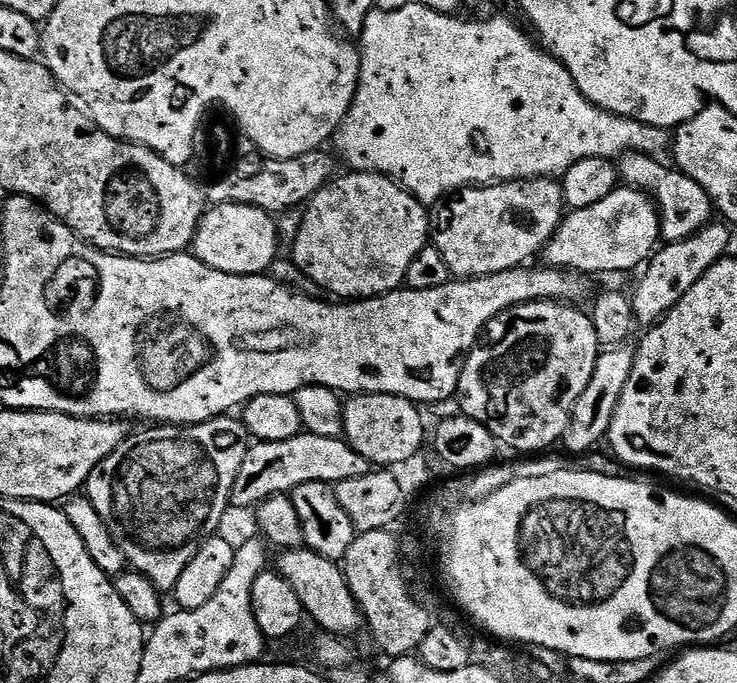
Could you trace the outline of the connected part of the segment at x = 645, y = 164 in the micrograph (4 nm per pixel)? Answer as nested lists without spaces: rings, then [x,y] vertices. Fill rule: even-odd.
[[[627,152],[619,157],[618,167],[620,178],[625,185],[639,188],[651,194],[660,214],[660,235],[669,244],[695,236],[700,229],[705,228],[713,219],[714,209],[712,199],[686,173],[675,167],[663,168],[661,161],[654,156]]]

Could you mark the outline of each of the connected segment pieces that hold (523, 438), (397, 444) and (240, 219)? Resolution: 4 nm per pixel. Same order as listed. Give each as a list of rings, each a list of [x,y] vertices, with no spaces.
[[[531,300],[525,304],[516,304],[513,308],[507,308],[505,312],[499,312],[488,323],[487,328],[482,333],[482,339],[468,353],[464,366],[460,370],[460,381],[456,387],[455,395],[455,399],[460,400],[459,411],[474,422],[482,422],[482,426],[486,426],[486,430],[490,430],[490,434],[494,434],[496,441],[500,444],[505,443],[514,446],[514,449],[520,454],[540,452],[543,448],[550,447],[551,444],[559,445],[563,441],[564,432],[568,428],[574,406],[578,402],[582,390],[586,390],[586,385],[588,385],[590,378],[594,374],[594,366],[598,362],[602,351],[602,345],[598,342],[598,334],[594,334],[594,322],[591,315],[585,309],[583,312],[582,309],[575,308],[574,305],[568,303],[558,300]]]
[[[356,394],[344,406],[344,436],[353,450],[362,454],[372,466],[391,466],[418,455],[424,447],[424,420],[420,417],[421,409],[411,400],[401,396],[383,394]]]
[[[218,204],[209,207],[196,231],[196,239],[192,241],[191,251],[214,270],[234,274],[235,276],[259,276],[267,273],[272,263],[278,259],[276,252],[276,224],[273,213],[263,212],[249,204]]]

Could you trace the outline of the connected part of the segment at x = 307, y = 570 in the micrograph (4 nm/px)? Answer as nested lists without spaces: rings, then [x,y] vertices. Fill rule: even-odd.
[[[307,546],[281,551],[279,556],[280,575],[286,578],[286,582],[290,582],[290,586],[294,586],[294,594],[298,594],[305,613],[320,630],[337,638],[348,638],[351,632],[362,628],[360,606],[348,589],[344,569],[337,561],[322,558],[322,554],[310,551]]]

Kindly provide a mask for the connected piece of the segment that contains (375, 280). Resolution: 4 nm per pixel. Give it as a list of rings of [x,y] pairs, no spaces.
[[[349,171],[348,176],[337,175],[331,184],[324,187],[316,196],[308,201],[303,209],[304,221],[300,224],[300,229],[296,232],[296,241],[292,244],[290,259],[297,268],[301,268],[308,278],[316,284],[317,289],[325,288],[328,292],[333,292],[333,297],[339,298],[344,302],[354,300],[368,300],[372,296],[384,296],[387,292],[397,291],[405,283],[407,271],[414,258],[418,257],[419,252],[430,244],[430,212],[425,205],[421,204],[411,192],[407,192],[403,186],[391,180],[388,176],[379,176],[376,172],[353,172]]]

